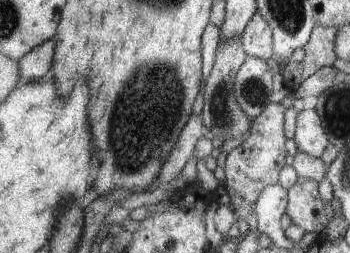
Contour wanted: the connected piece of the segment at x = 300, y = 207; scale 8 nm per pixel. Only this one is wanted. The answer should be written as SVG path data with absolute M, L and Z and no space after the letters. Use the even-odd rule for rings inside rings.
M299 177L296 184L287 189L288 204L285 214L306 234L320 234L330 220L328 206L322 202L318 186L319 182Z

